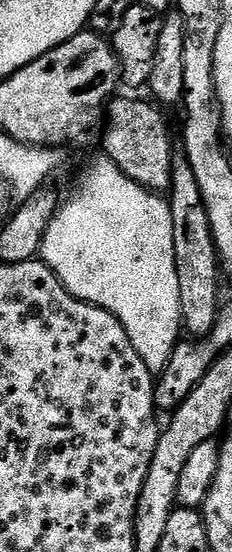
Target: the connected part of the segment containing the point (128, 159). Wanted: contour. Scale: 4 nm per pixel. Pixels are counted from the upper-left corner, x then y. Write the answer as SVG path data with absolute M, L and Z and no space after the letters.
M113 96L106 106L106 120L102 125L103 156L109 157L134 183L153 191L167 190L171 183L174 145L171 135L168 134L168 125L159 113L161 110L151 100L135 101L132 97L120 96Z

